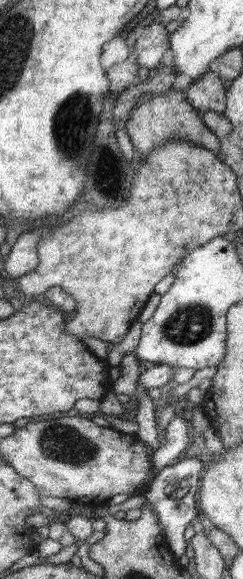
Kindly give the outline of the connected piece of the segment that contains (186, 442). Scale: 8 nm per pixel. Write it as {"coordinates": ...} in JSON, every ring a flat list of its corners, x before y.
{"coordinates":[[179,416,170,421,170,425,166,428,166,437,168,442,152,454,154,460,152,460,152,472,148,474,148,479,152,479,171,461,181,459,192,443,192,432,190,429,188,431,186,420]]}

